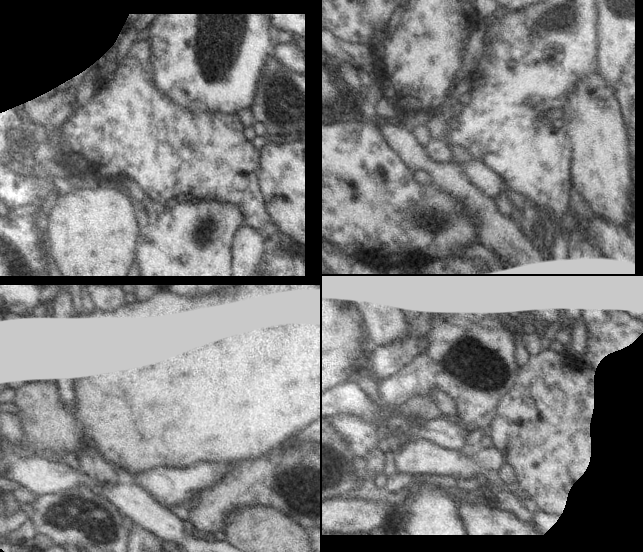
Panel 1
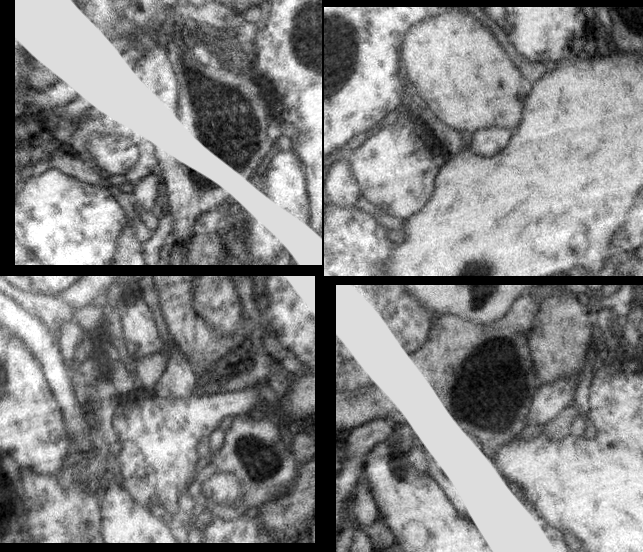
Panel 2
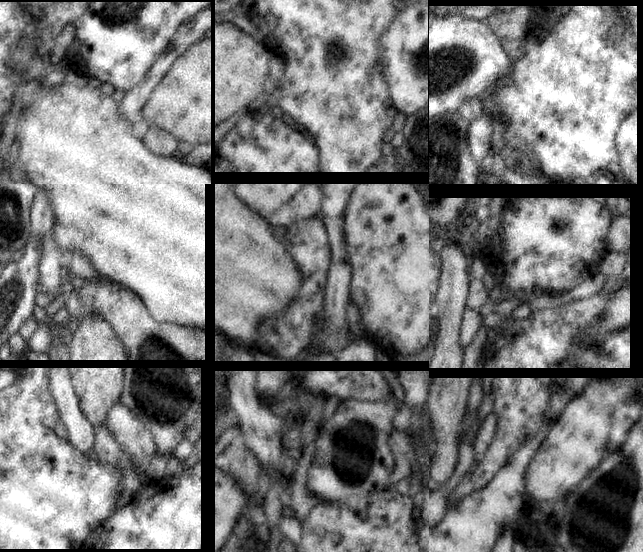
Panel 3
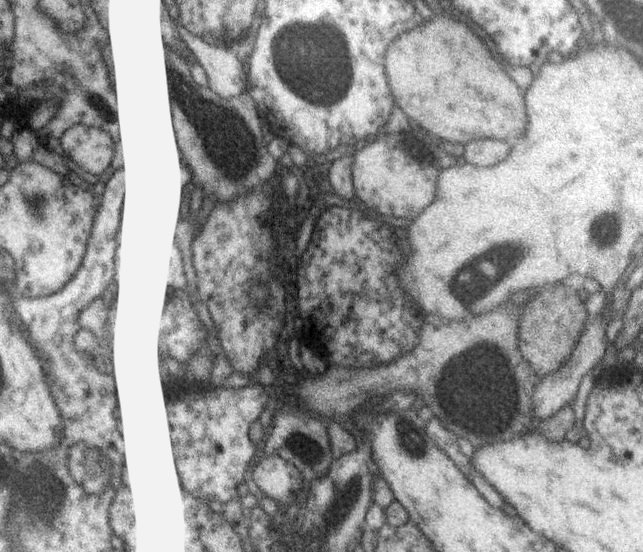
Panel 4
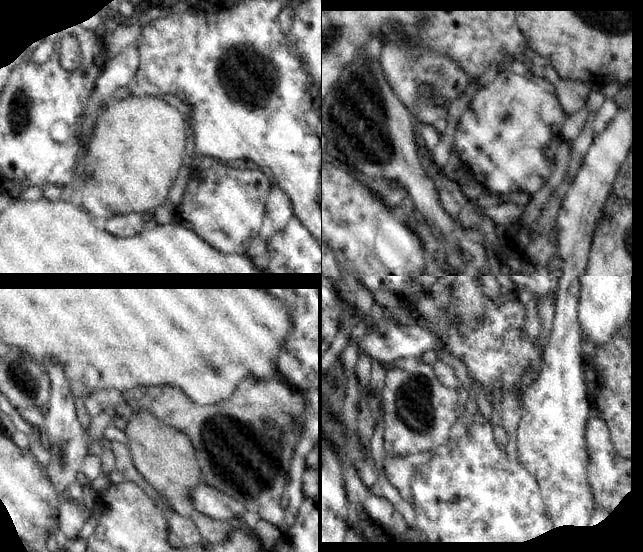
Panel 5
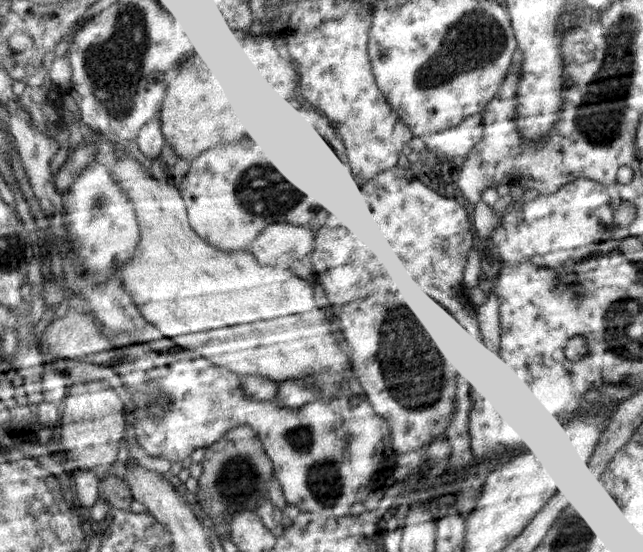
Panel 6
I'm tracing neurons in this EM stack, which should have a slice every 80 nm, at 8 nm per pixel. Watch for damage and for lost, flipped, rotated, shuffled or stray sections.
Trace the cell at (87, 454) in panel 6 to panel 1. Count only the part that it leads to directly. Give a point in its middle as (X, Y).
(267, 536)

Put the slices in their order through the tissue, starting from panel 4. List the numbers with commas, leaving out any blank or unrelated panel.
4, 2, 5, 3, 1, 6

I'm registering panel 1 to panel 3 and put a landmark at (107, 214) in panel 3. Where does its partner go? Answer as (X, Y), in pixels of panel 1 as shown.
(148, 432)

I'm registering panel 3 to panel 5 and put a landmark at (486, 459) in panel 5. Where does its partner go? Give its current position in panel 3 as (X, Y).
(393, 531)

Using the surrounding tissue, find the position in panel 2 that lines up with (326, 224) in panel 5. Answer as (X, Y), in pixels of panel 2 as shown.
(302, 208)

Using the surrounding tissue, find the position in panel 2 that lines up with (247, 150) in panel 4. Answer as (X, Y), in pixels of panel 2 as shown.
(243, 132)

